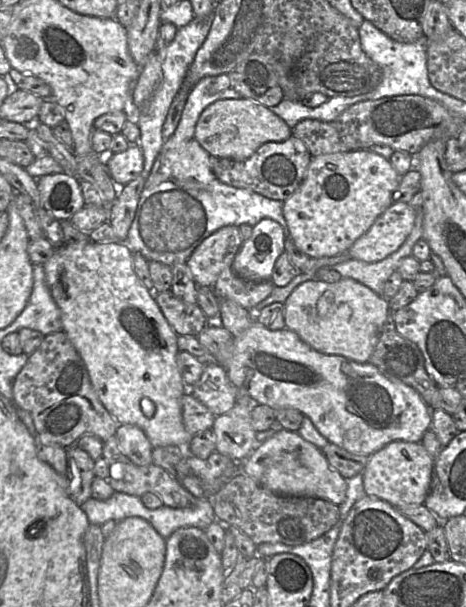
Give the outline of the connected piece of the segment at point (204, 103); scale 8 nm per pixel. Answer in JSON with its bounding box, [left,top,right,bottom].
[121,76,289,266]

